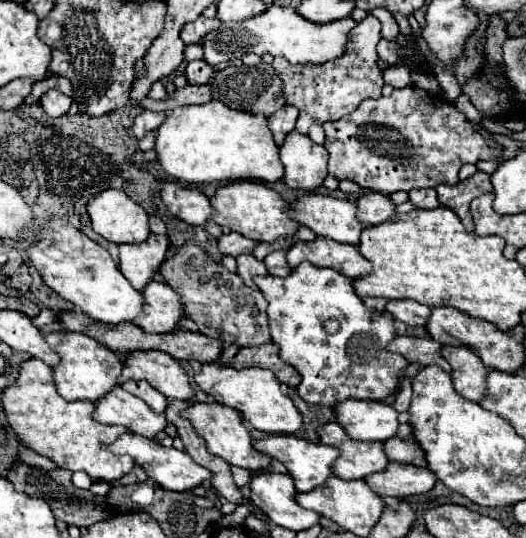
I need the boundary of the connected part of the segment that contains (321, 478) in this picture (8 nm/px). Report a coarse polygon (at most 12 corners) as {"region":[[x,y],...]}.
{"region":[[267,436],[255,448],[279,460],[297,492],[321,486],[339,450],[297,436]]}

